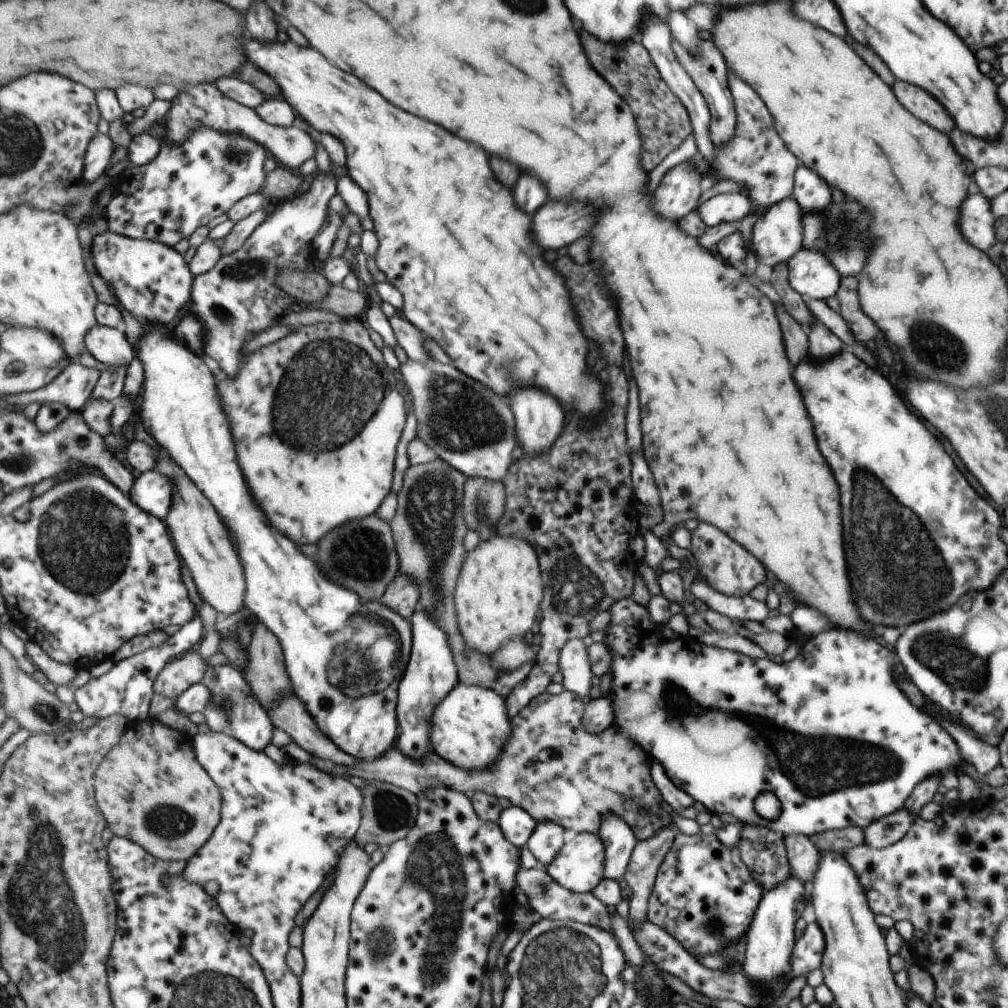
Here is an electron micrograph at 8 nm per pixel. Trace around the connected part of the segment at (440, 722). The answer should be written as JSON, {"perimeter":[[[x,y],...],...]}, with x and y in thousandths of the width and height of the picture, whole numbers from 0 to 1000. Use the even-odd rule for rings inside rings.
{"perimeter":[[[453,679],[448,687],[430,704],[426,733],[430,747],[441,756],[459,764],[483,764],[497,752],[497,744],[505,734],[508,720],[504,712],[503,698],[493,685],[471,680]]]}

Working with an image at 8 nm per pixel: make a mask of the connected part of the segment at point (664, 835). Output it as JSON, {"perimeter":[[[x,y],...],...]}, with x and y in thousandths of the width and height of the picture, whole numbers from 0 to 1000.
{"perimeter":[[[667,818],[652,823],[646,831],[632,834],[626,844],[617,872],[626,881],[623,894],[622,919],[634,919],[641,911],[643,889],[658,850],[673,825]]]}

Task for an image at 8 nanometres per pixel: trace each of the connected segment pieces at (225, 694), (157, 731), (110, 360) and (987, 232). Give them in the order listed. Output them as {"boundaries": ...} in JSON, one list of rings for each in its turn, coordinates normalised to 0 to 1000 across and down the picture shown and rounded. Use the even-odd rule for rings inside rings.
{"boundaries":[[[[229,658],[209,661],[203,668],[202,678],[205,683],[209,683],[209,696],[207,702],[201,706],[209,725],[229,729],[257,746],[271,737],[273,720],[270,709],[251,690],[251,683],[247,681],[242,668],[239,669],[235,663],[231,663]]],[[[149,710],[131,716],[120,736],[107,747],[95,766],[95,793],[109,823],[135,835],[163,854],[188,853],[203,839],[219,815],[219,786],[195,756],[189,732]]],[[[98,321],[86,331],[84,341],[87,348],[106,363],[127,363],[134,354],[130,339],[116,325]]],[[[963,193],[953,202],[951,220],[953,234],[969,248],[978,251],[987,242],[988,217],[976,193]]]]}

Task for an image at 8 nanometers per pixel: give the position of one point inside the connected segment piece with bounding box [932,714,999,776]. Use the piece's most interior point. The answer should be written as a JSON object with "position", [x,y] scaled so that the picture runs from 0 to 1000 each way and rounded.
{"position":[975,750]}

